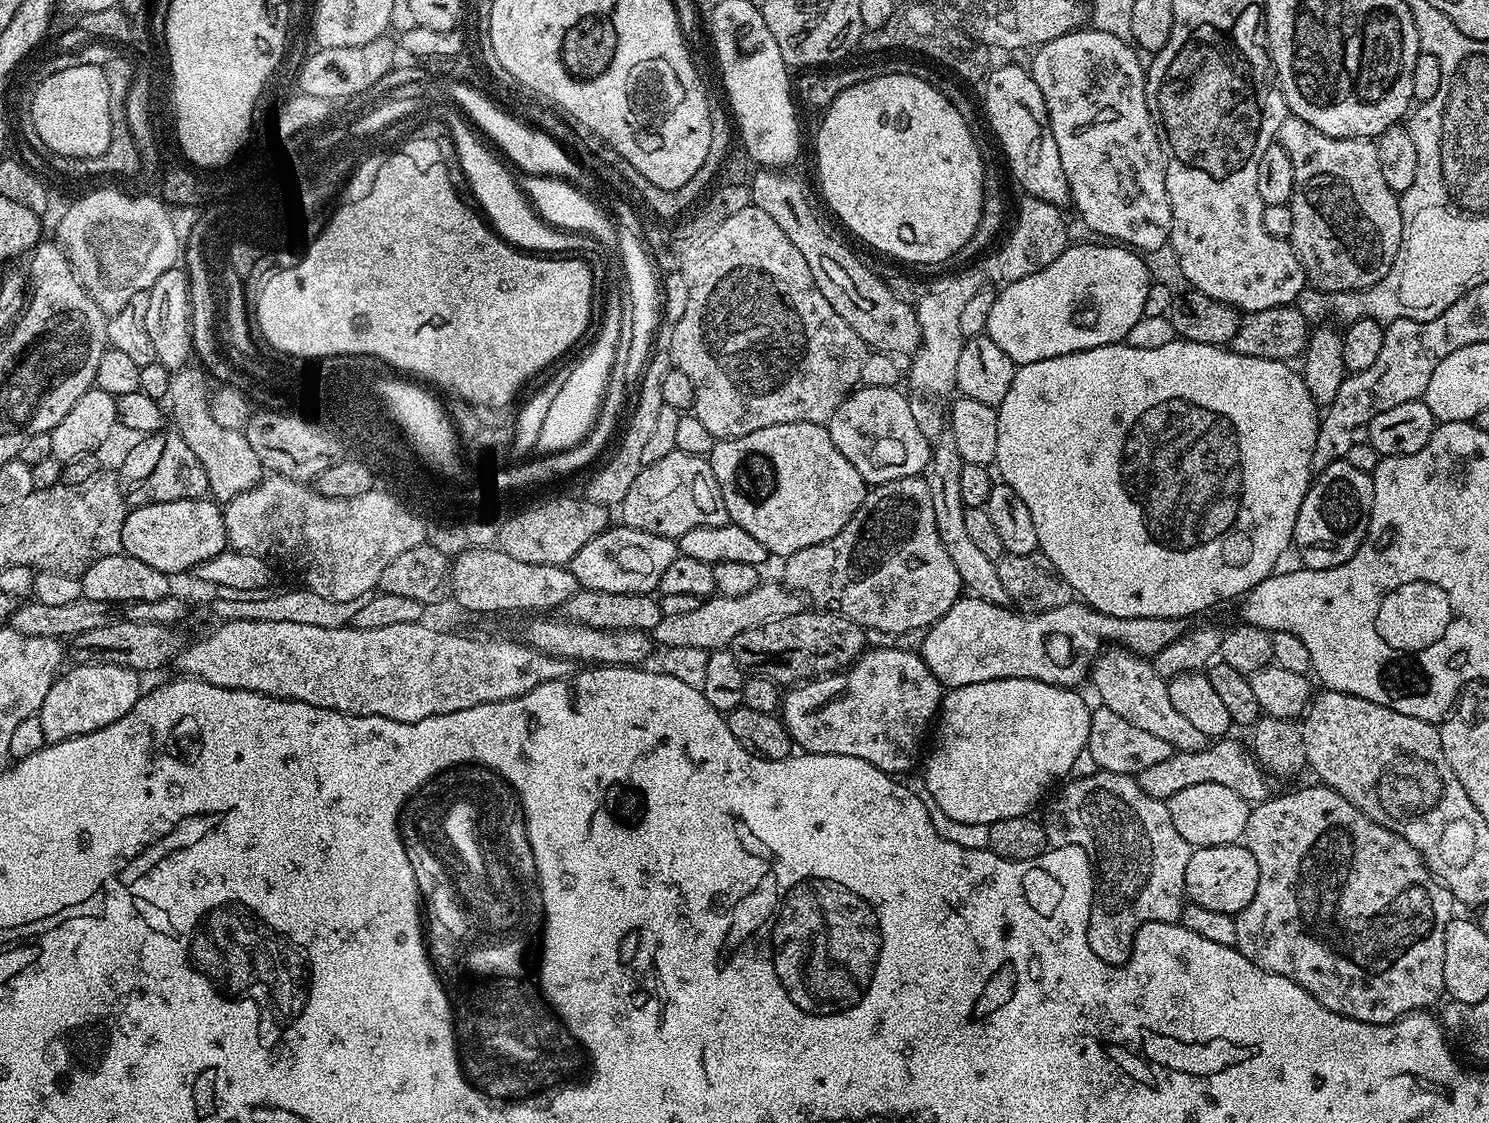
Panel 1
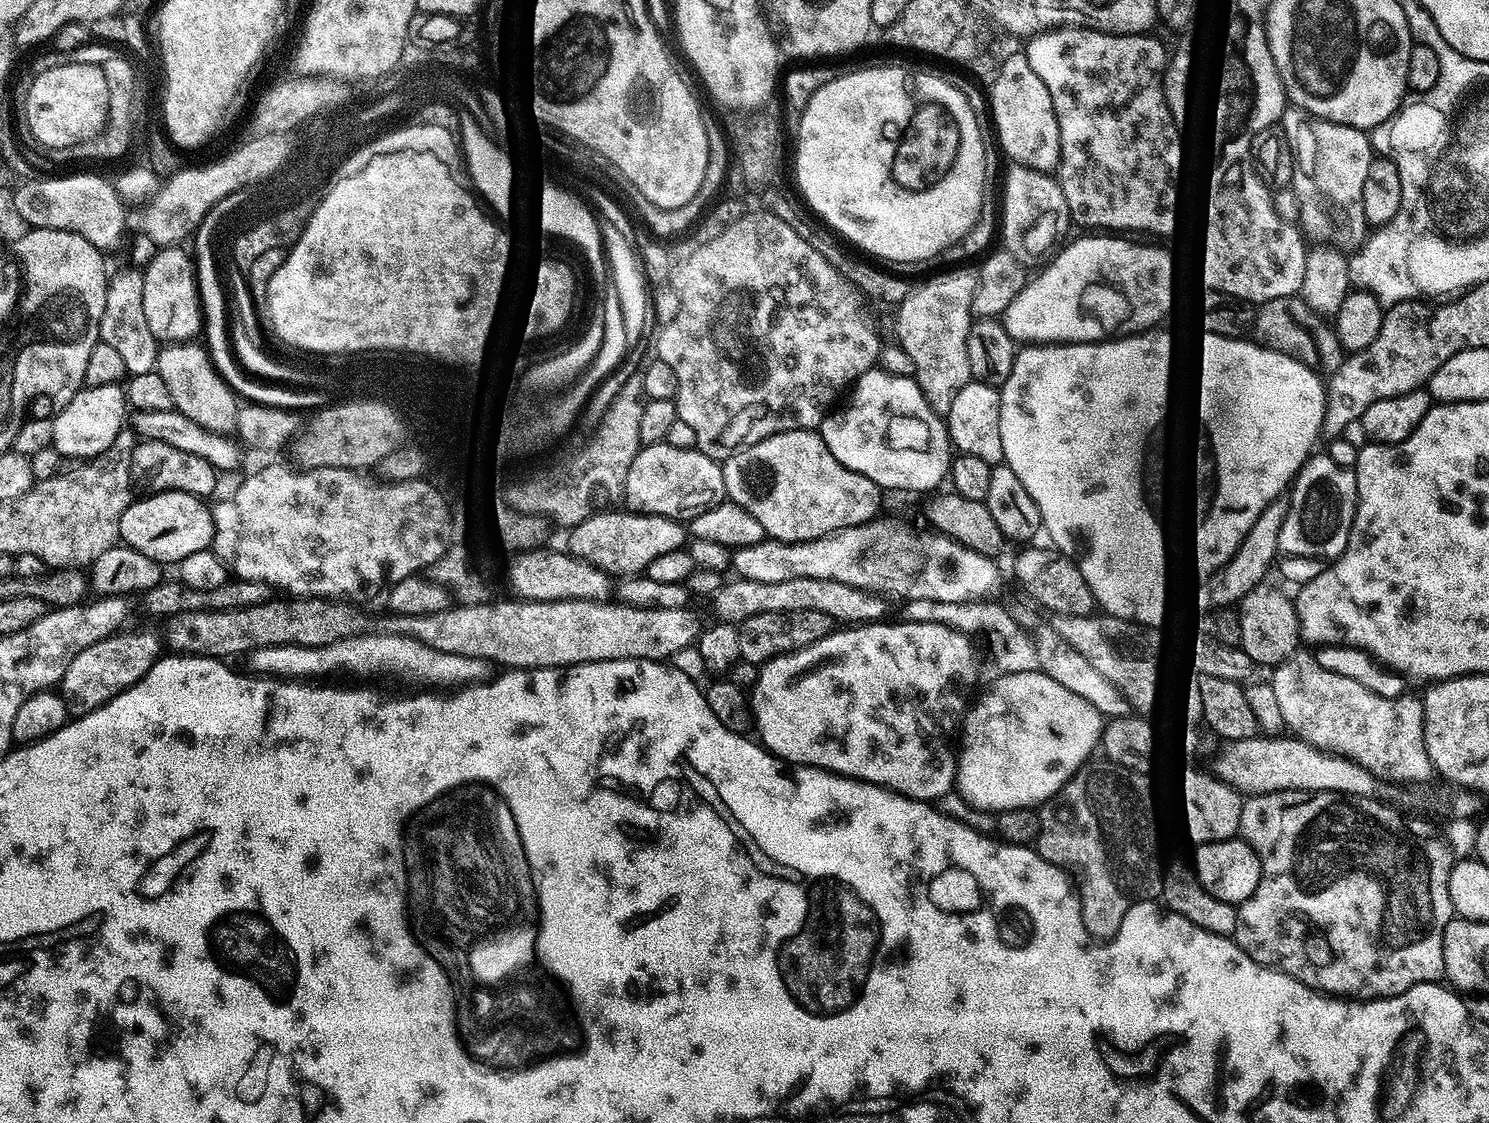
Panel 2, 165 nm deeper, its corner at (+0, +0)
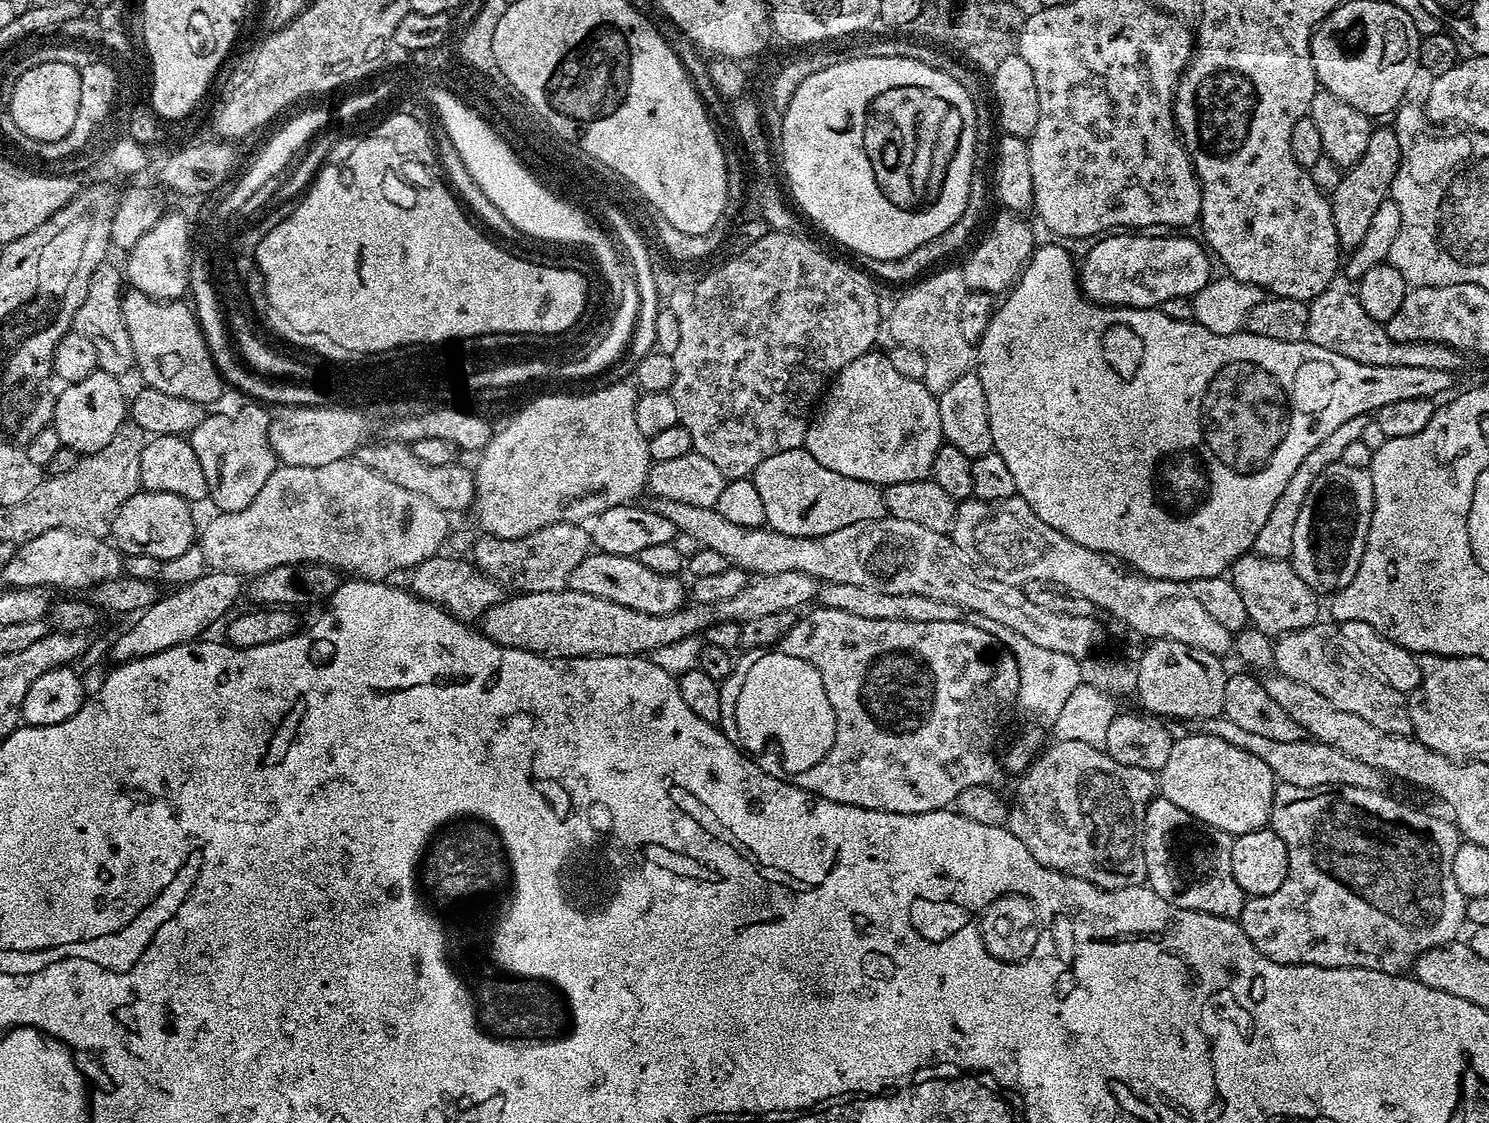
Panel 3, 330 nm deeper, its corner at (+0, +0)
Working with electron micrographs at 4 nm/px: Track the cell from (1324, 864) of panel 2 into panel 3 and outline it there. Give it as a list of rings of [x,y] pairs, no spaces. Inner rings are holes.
[[[1277,783],[1270,827],[1278,834],[1278,838],[1282,838],[1282,842],[1286,842],[1288,873],[1282,886],[1278,886],[1274,894],[1248,896],[1238,921],[1246,938],[1250,938],[1250,942],[1266,958],[1279,964],[1309,964],[1323,968],[1365,968],[1395,976],[1407,973],[1415,965],[1416,959],[1426,950],[1453,943],[1459,937],[1456,935],[1459,934],[1460,927],[1466,924],[1466,897],[1462,894],[1462,890],[1458,890],[1458,882],[1454,882],[1454,854],[1462,842],[1460,831],[1451,819],[1443,820],[1440,816],[1431,816],[1420,808],[1411,808],[1410,805],[1403,804],[1392,796],[1383,796],[1374,789],[1376,788],[1372,786],[1355,788],[1341,784],[1336,788],[1326,786],[1311,788]]]

